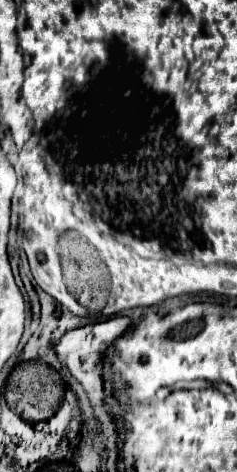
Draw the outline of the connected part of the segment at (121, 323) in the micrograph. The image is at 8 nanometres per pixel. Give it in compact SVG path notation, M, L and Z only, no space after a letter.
M114 317L102 323L88 323L86 327L72 329L54 347L56 357L70 369L72 375L80 375L80 371L84 371L84 363L102 363L100 357L128 327L128 317Z

